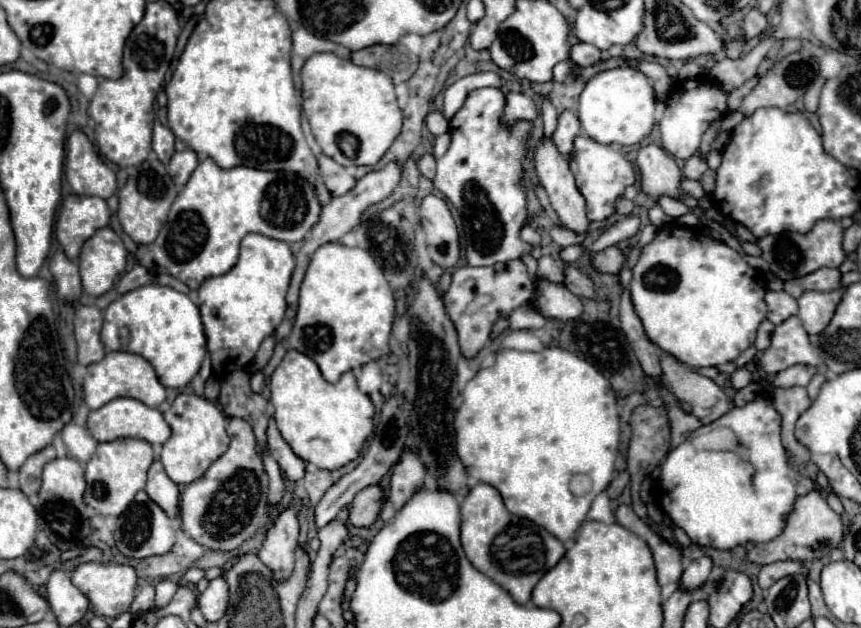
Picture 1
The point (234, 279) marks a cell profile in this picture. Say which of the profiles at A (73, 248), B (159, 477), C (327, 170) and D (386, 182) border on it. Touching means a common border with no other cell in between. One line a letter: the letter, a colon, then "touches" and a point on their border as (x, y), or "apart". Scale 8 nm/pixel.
A: apart
B: apart
C: apart
D: touches (286, 293)

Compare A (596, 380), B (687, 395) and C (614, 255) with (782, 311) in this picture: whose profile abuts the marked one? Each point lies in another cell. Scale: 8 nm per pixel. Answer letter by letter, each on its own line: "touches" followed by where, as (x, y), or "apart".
A: apart
B: apart
C: apart

